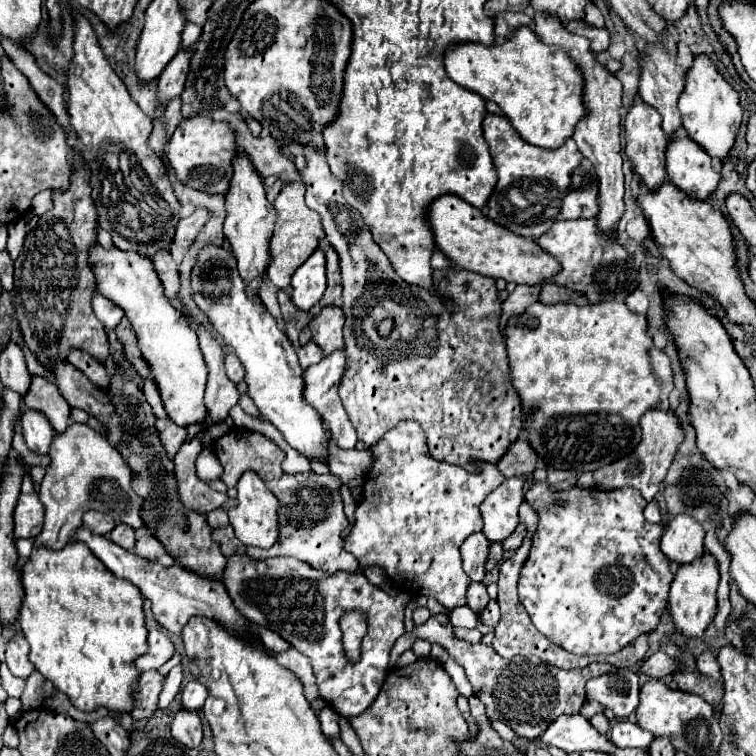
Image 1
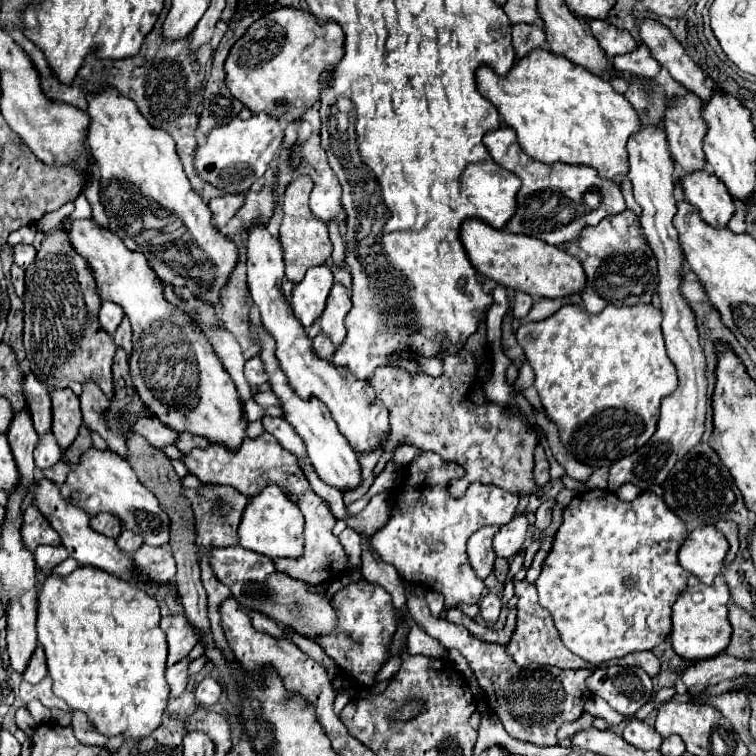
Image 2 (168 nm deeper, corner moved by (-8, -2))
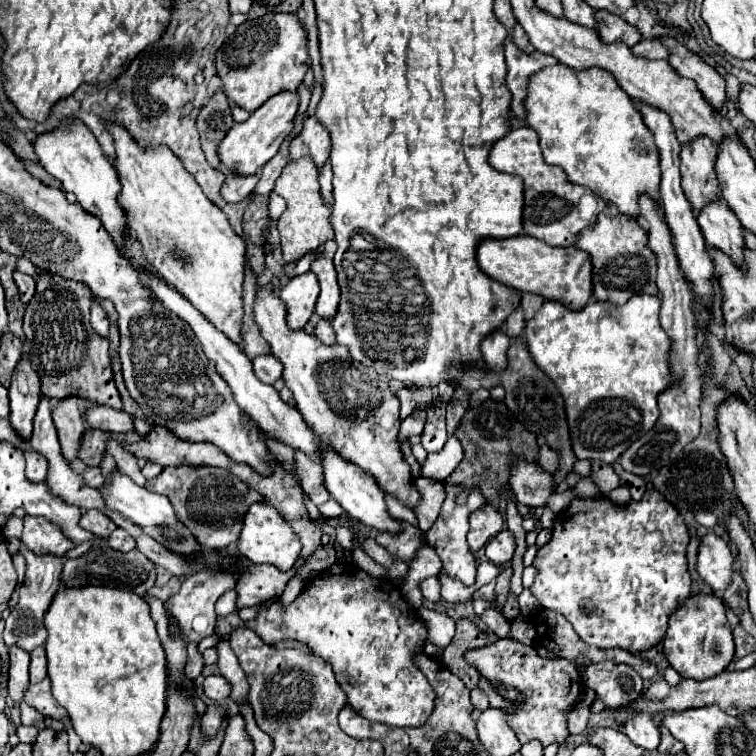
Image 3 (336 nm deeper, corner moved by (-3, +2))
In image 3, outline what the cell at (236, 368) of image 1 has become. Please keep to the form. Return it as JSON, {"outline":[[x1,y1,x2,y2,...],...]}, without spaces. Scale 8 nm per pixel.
{"outline":[[258,355,256,359,252,359,252,365,254,365,254,375,262,383,272,385,282,375,282,363,278,363,278,359,274,359,272,355]]}

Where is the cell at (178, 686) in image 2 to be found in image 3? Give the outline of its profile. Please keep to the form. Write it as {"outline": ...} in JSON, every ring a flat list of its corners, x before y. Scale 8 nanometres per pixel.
{"outline":[[190,643,190,645,188,645,188,663,186,663,186,669,184,669,186,677,188,677,188,679,196,679,196,677,200,675,202,667,204,667,202,655,198,653,196,645,194,645,194,643]]}

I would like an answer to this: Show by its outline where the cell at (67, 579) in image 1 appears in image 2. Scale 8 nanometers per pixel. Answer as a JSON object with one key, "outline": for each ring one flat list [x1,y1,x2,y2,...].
{"outline":[[79,567,67,577,51,575,41,585,37,635,45,649,53,691,69,707,81,709,89,723,105,737,125,735,127,739,141,741,161,723,161,715,169,701,169,685,165,681,167,641,159,627,159,619,159,605,151,595,93,567]]}

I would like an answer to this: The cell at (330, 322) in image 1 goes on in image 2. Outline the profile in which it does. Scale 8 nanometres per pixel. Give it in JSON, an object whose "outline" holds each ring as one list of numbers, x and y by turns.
{"outline":[[333,283,333,289,329,293,329,299,327,299,327,307,325,307,323,315,319,317,319,323,321,323,321,329,325,333,329,333,331,341,335,345,341,345,345,339,343,319,349,313,349,309,351,309,349,289,343,287,341,283]]}

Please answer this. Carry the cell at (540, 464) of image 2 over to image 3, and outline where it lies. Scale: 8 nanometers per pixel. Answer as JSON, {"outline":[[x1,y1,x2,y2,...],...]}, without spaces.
{"outline":[[542,445,538,449,538,465,548,471,548,473,554,473,556,467,558,467,558,455,548,447,548,445]]}

